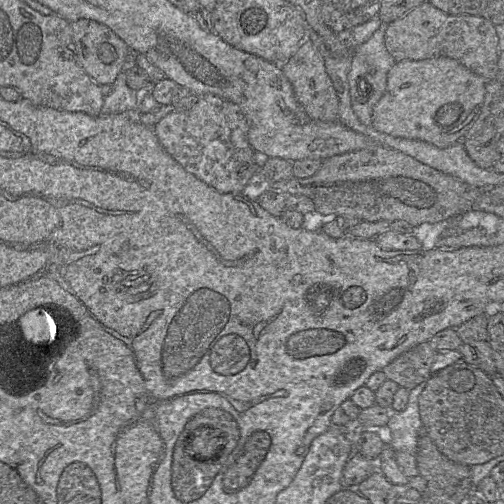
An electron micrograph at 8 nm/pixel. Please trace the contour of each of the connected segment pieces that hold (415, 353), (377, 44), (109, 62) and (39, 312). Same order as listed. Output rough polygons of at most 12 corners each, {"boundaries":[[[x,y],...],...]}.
{"boundaries":[[[427,341],[382,371],[411,390],[431,376],[437,353]],[[389,23],[354,49],[347,75],[352,109],[371,126],[396,60]],[[71,23],[78,63],[113,84],[129,51],[106,25]],[[37,307],[19,324],[29,341],[50,343],[56,329],[64,331],[64,316]]]}

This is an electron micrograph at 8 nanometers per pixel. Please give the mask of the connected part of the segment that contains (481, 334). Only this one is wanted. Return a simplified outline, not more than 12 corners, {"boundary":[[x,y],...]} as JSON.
{"boundary":[[485,313],[455,330],[464,344],[476,349],[479,368],[497,372]]}

